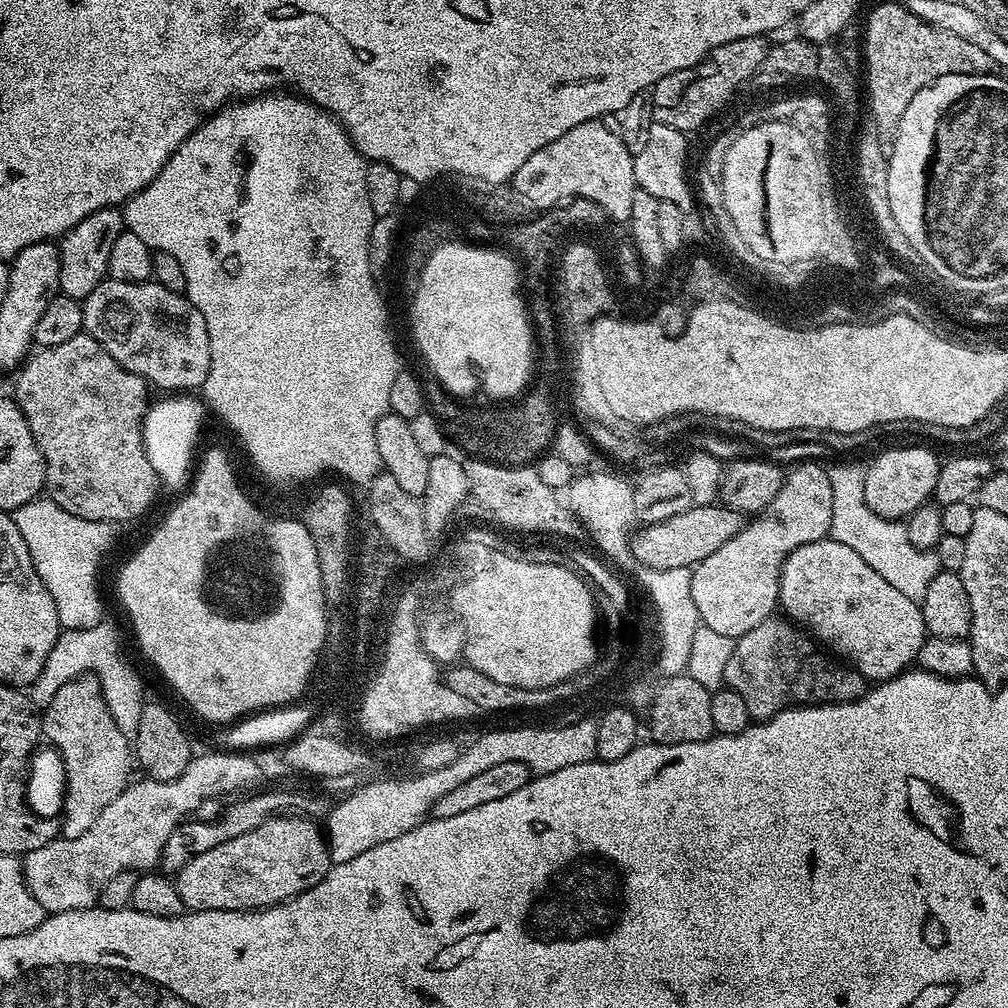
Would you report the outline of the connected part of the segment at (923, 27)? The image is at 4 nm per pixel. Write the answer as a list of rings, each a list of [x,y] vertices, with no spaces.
[[[883,6],[872,14],[868,26],[868,58],[872,74],[900,74],[900,88],[922,89],[948,73],[999,75],[1001,68],[970,40],[922,21],[906,7]]]

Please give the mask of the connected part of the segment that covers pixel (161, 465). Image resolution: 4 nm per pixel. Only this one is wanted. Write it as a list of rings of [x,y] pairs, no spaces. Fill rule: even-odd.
[[[170,394],[151,403],[143,422],[143,449],[161,483],[177,492],[183,491],[193,479],[196,444],[204,422],[205,403],[192,394]]]

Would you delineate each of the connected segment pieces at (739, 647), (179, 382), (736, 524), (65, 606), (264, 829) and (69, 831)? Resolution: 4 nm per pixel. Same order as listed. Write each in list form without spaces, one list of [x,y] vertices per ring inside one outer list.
[[[776,619],[758,622],[754,630],[746,630],[746,634],[735,637],[733,653],[726,662],[723,683],[746,702],[746,710],[753,721],[769,720],[783,708],[845,704],[864,695],[866,681],[862,673],[821,650],[817,641],[791,620]]]
[[[108,278],[82,303],[85,332],[94,337],[124,369],[138,374],[164,392],[192,392],[203,387],[210,368],[209,335],[205,318],[183,293],[170,291],[153,280],[126,283]]]
[[[719,502],[697,504],[674,518],[666,518],[657,524],[644,524],[641,532],[637,531],[631,537],[630,556],[644,568],[692,568],[710,558],[710,554],[714,554],[714,550],[719,550],[725,542],[730,542],[730,538],[734,538],[734,534],[738,534],[745,523],[741,513]]]
[[[47,498],[26,502],[16,509],[14,519],[22,542],[26,542],[26,550],[30,550],[30,562],[34,562],[38,578],[42,578],[46,590],[50,590],[50,598],[54,598],[61,629],[76,631],[98,626],[106,614],[96,575],[104,551],[112,544],[113,525],[66,514],[62,506]]]
[[[287,816],[274,818],[270,822],[262,822],[258,830],[250,830],[250,834],[238,834],[238,838],[230,838],[230,842],[222,842],[222,846],[214,846],[214,850],[206,850],[206,854],[198,854],[198,858],[190,858],[174,879],[178,886],[178,894],[182,894],[185,909],[201,912],[202,910],[255,910],[272,908],[285,900],[293,900],[298,894],[318,886],[322,878],[332,867],[332,859],[328,853],[328,841],[315,819],[303,816]]]
[[[83,674],[68,681],[62,686],[42,712],[42,736],[45,741],[61,756],[65,764],[65,792],[64,807],[62,811],[62,836],[63,839],[82,838],[90,826],[122,794],[130,783],[128,771],[134,768],[134,752],[130,747],[129,737],[124,736],[118,728],[118,723],[111,716],[110,710],[101,692],[99,678],[93,674]]]

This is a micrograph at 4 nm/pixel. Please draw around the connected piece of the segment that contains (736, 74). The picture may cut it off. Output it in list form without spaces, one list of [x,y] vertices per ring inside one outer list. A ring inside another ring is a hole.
[[[762,36],[738,38],[734,42],[726,42],[715,48],[702,62],[690,66],[686,70],[678,70],[674,74],[666,74],[650,89],[652,97],[652,118],[655,123],[674,126],[674,130],[692,134],[695,128],[700,128],[740,87],[747,85],[756,71],[762,65],[763,59],[770,47],[769,41]]]

